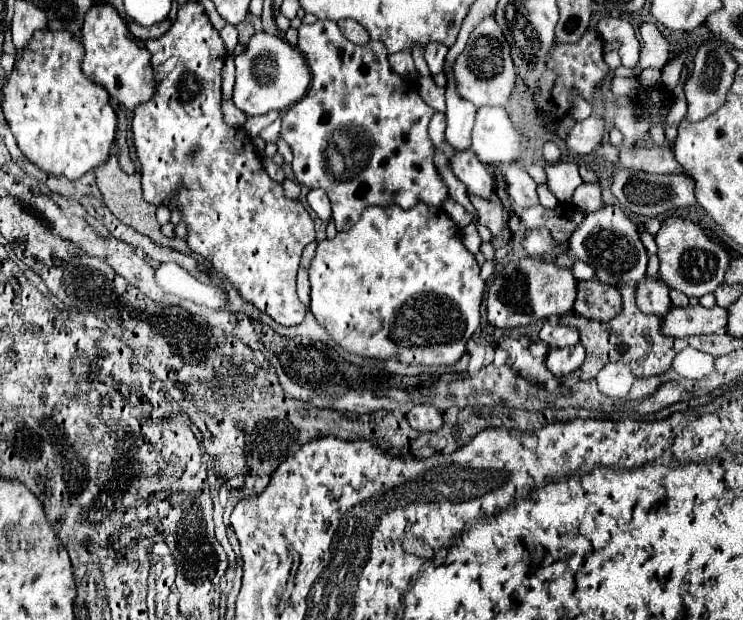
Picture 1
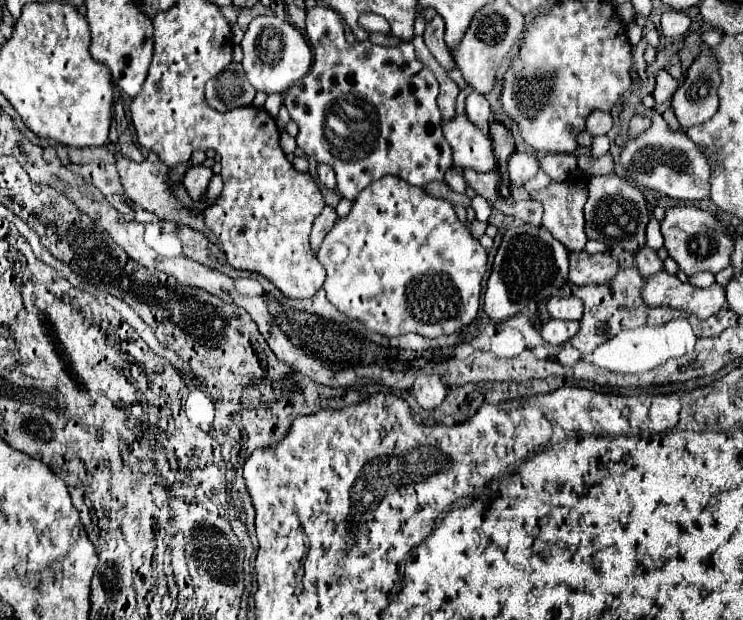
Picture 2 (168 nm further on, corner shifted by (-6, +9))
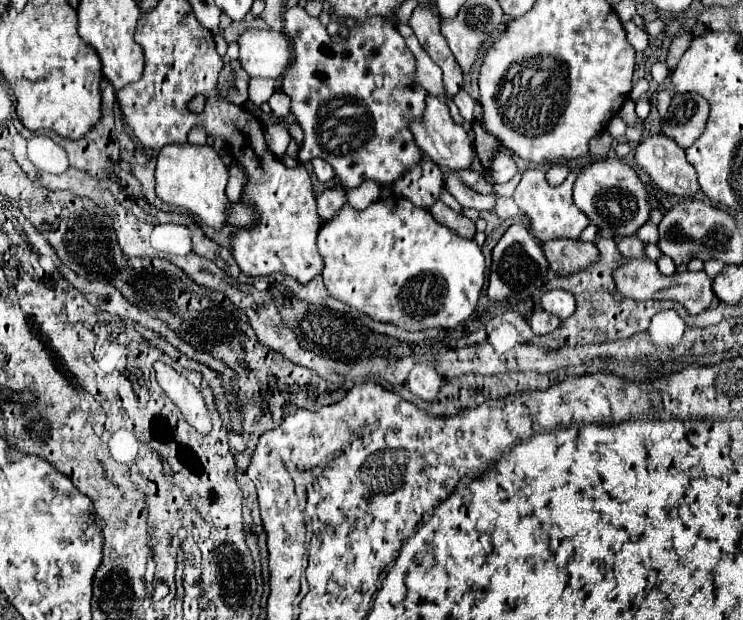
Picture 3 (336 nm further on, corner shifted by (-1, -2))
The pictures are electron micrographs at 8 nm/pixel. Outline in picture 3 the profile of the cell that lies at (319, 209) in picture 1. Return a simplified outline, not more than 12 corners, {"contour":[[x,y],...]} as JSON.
{"contour":[[313,159],[313,171],[319,181],[331,181],[333,167],[325,159]]}

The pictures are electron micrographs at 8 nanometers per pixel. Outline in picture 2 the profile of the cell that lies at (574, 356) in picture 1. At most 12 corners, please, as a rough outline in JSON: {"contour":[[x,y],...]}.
{"contour":[[548,320],[542,338],[562,346],[578,334],[580,324],[568,320]]}

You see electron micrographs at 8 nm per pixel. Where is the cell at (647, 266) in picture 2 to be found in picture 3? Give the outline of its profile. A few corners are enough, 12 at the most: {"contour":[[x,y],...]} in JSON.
{"contour":[[635,235],[619,239],[623,257],[641,257],[643,243]]}

